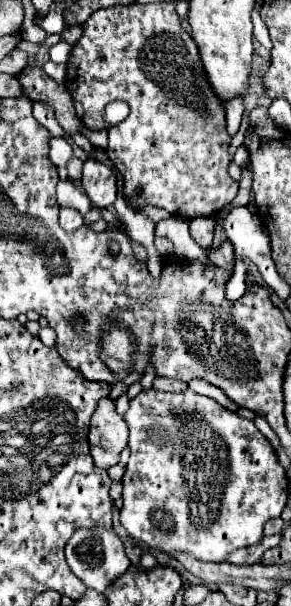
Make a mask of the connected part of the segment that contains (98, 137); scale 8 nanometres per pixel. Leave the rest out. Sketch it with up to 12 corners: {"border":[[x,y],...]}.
{"border":[[85,127],[80,132],[91,144],[100,143],[105,147],[108,142],[106,131],[92,131]]}

